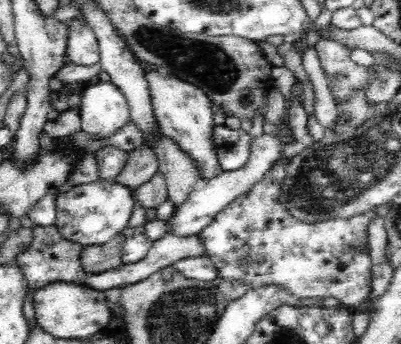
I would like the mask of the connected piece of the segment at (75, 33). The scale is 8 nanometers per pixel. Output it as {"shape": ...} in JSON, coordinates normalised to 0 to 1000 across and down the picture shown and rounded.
{"shape":[[[192,49],[170,64],[165,163],[182,186],[227,192],[249,180],[244,116],[234,93]]]}

